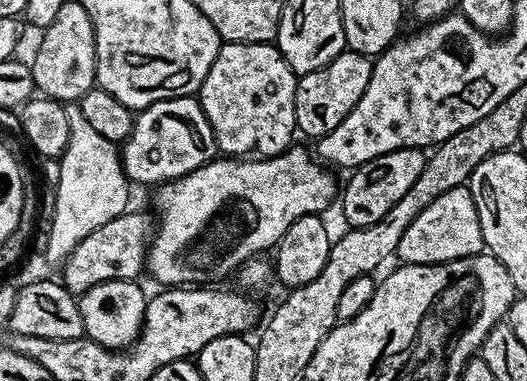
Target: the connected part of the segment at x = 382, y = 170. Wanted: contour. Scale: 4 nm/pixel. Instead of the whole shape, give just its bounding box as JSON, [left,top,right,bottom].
[339,147,427,228]

